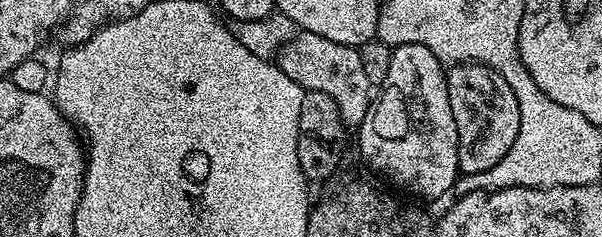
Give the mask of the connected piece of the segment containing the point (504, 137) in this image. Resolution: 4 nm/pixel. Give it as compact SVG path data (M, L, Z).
M460 61L447 71L449 105L453 105L453 121L457 121L457 157L464 176L477 177L491 171L505 153L517 141L521 125L521 113L513 89L497 73L484 63Z

